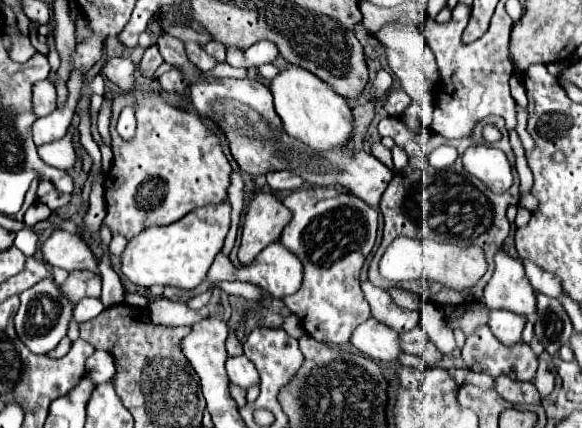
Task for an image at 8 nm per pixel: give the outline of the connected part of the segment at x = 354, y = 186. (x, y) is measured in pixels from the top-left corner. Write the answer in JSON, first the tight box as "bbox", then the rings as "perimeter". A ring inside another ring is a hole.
{"bbox":[158,35,394,209],"perimeter":[[[164,35],[158,39],[160,53],[164,61],[172,67],[176,67],[184,79],[188,81],[190,97],[194,107],[200,115],[212,117],[216,125],[226,133],[226,139],[230,143],[230,151],[234,159],[238,161],[240,169],[250,175],[268,173],[268,171],[280,171],[288,169],[300,175],[310,185],[342,185],[352,195],[364,199],[370,207],[378,209],[382,193],[386,191],[390,179],[394,173],[386,169],[374,155],[366,153],[364,149],[354,149],[354,143],[342,143],[328,151],[314,151],[308,145],[294,141],[280,125],[280,119],[274,111],[274,105],[270,103],[270,91],[266,91],[266,85],[254,79],[218,79],[218,77],[198,77],[198,67],[188,59],[184,43]]]}

